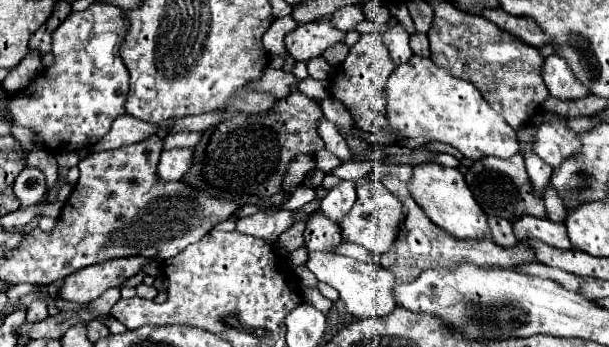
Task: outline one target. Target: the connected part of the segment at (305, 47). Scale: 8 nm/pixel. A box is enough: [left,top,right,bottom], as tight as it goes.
[285,21,345,61]

